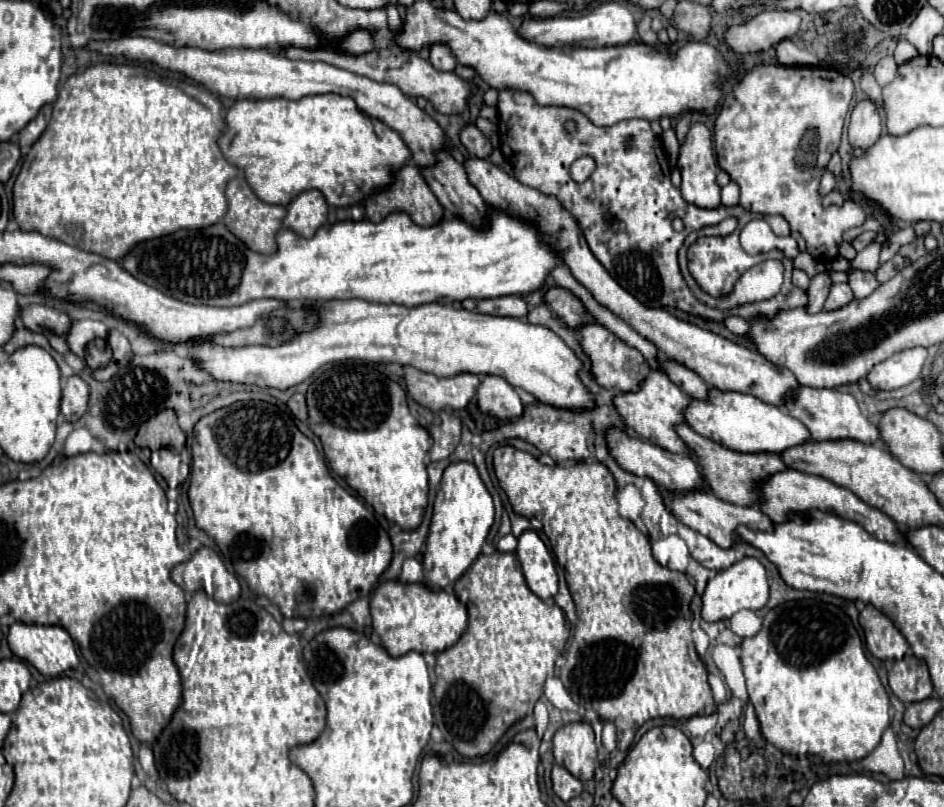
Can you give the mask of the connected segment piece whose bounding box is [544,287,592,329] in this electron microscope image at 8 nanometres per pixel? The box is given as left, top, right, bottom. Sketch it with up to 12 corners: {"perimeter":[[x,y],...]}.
{"perimeter":[[552,287],[544,301],[576,329],[592,323],[584,305],[566,289]]}

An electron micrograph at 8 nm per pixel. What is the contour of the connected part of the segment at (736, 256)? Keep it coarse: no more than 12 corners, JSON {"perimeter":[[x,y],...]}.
{"perimeter":[[700,237],[688,249],[688,269],[712,297],[764,255],[751,257],[739,241]]}

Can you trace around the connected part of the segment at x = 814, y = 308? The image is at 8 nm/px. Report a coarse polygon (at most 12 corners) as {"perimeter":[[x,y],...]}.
{"perimeter":[[818,273],[808,285],[808,311],[824,307],[832,287],[830,273]]}

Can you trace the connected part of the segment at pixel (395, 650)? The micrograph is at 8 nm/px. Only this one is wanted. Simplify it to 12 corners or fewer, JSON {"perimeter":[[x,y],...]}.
{"perimeter":[[384,581],[372,627],[390,657],[438,655],[466,607],[422,583]]}

